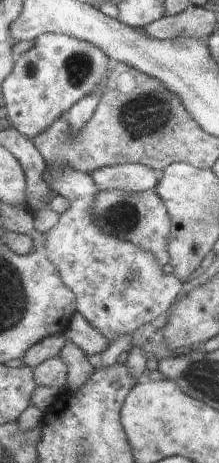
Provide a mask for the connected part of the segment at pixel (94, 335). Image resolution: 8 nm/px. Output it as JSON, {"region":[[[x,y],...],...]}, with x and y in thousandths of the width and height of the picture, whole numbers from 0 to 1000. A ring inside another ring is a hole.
{"region":[[[347,672],[320,689],[311,706],[283,713],[301,732],[342,741],[393,767],[429,767],[484,758],[502,737],[475,728],[416,698],[402,698]]]}

